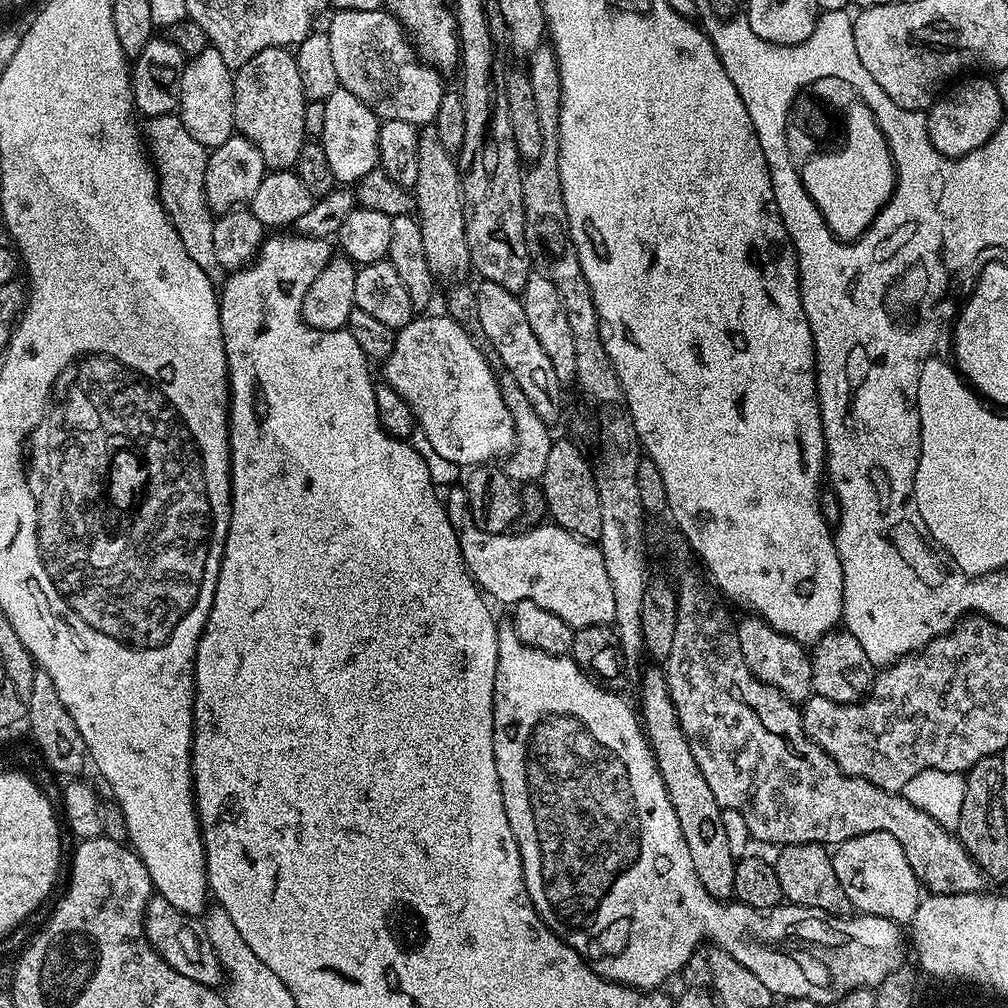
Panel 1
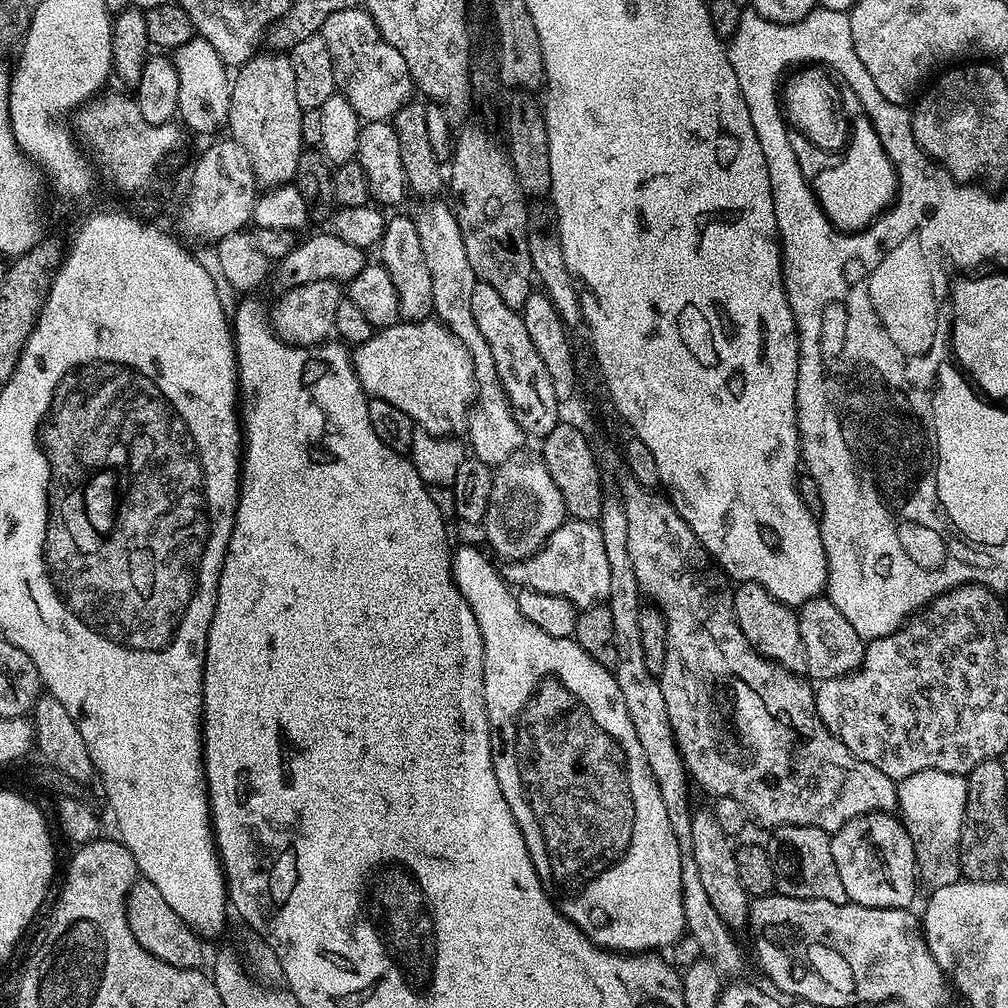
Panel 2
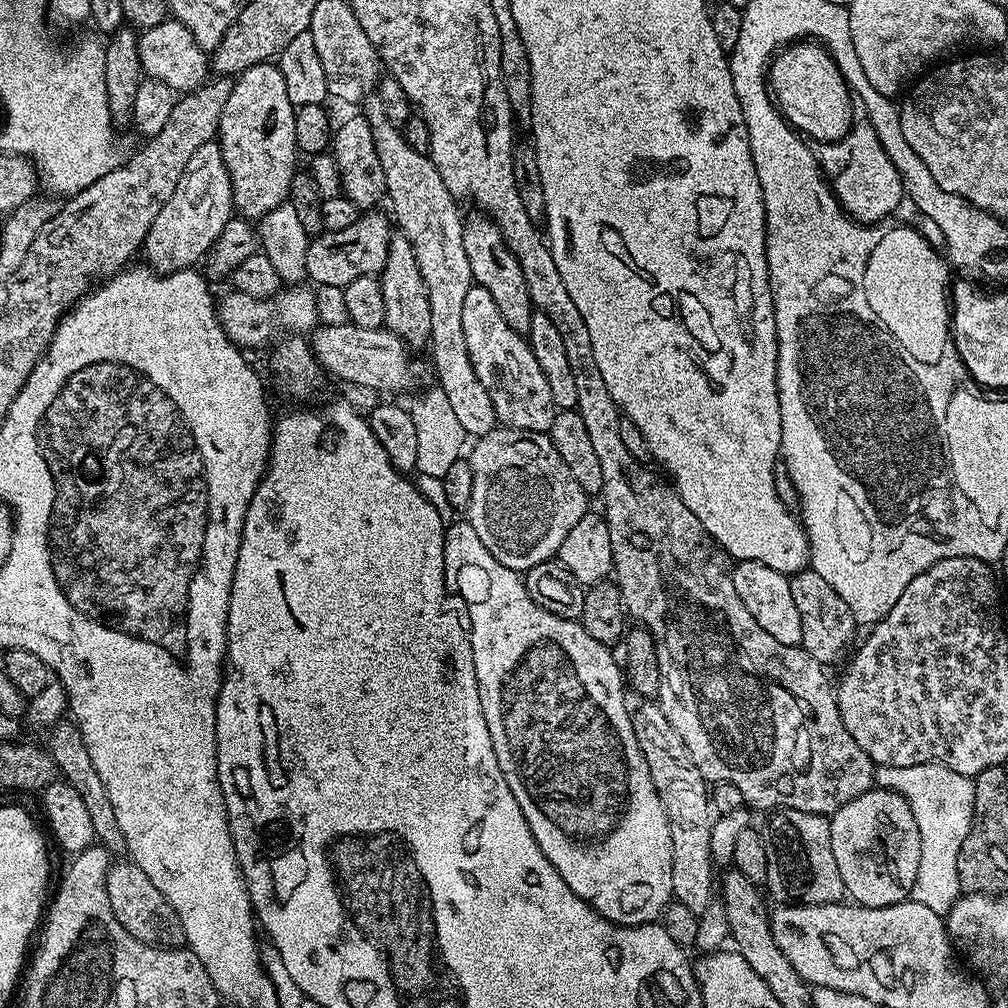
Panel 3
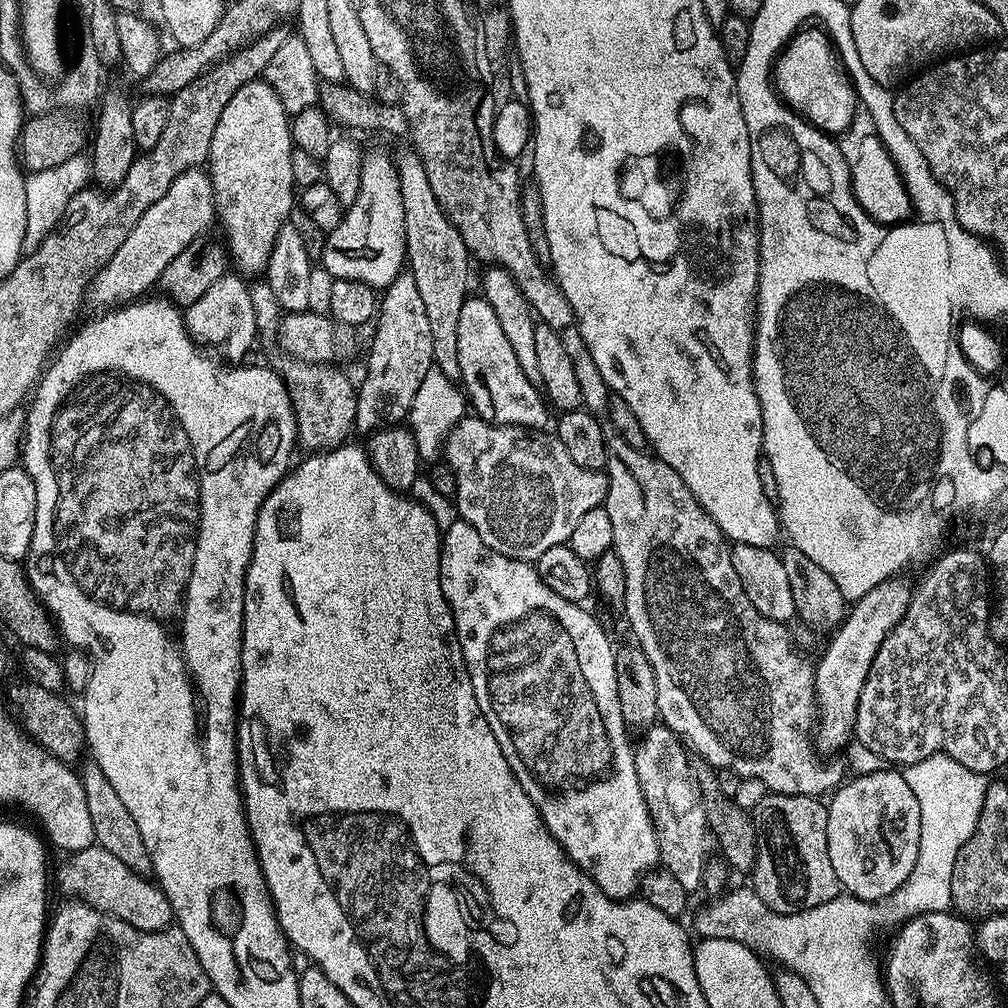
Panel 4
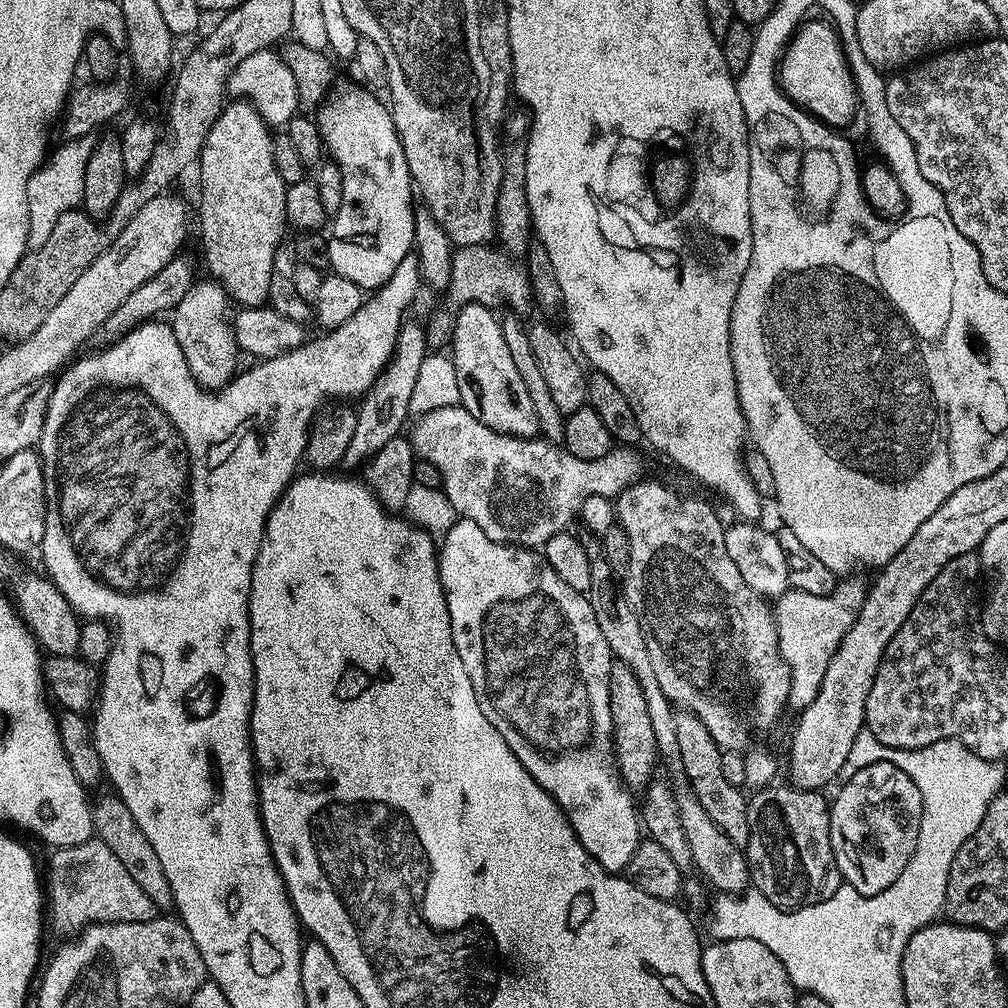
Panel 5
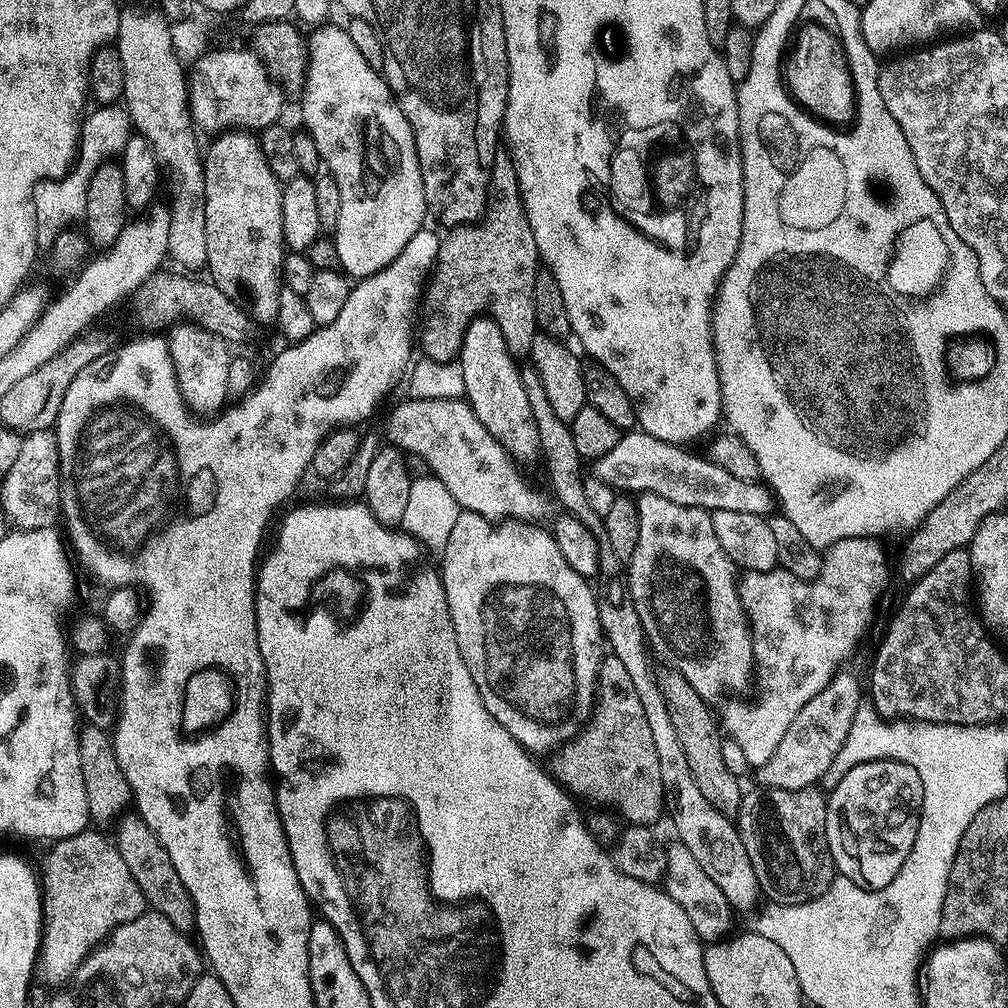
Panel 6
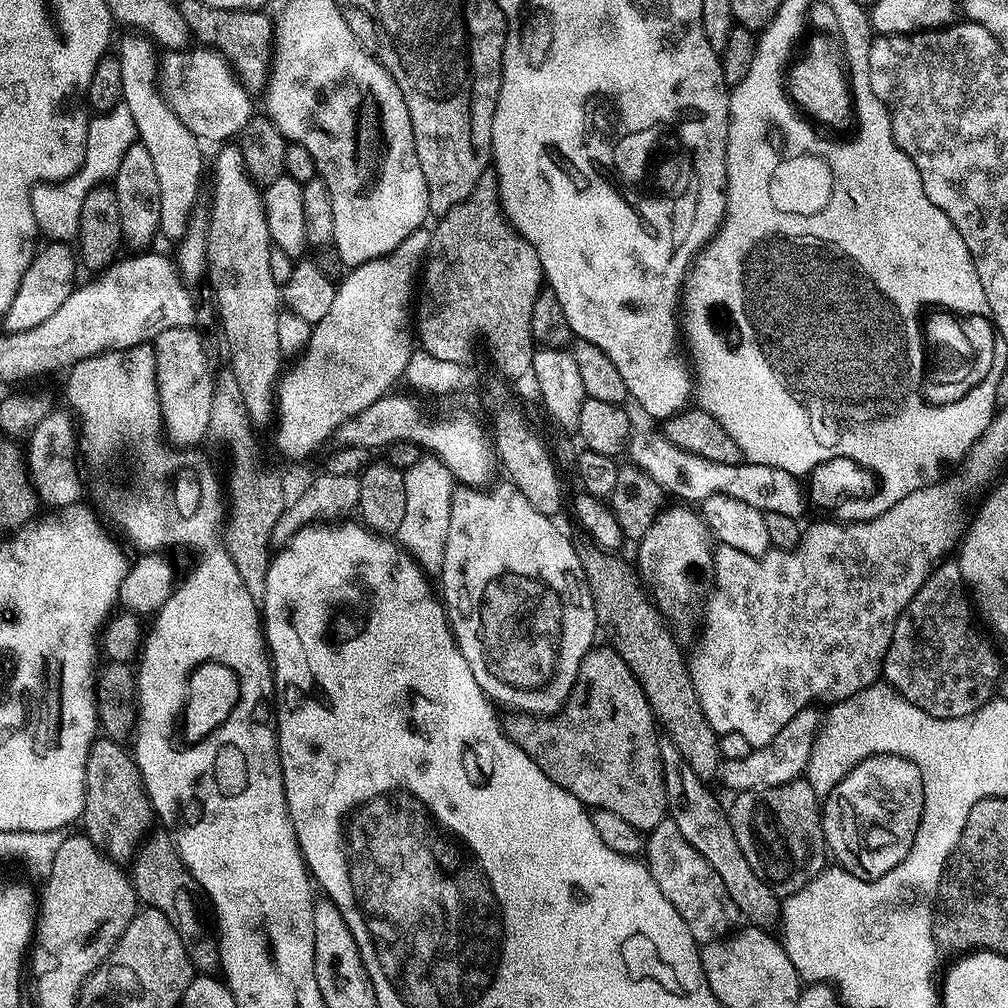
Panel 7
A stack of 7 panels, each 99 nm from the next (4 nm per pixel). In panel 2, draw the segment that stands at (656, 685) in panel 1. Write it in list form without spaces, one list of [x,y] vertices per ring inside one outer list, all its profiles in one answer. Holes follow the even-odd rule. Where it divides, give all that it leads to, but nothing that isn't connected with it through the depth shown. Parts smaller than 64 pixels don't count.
[[[697,807],[692,813],[690,822],[692,830],[692,851],[690,858],[698,862],[698,874],[702,877],[702,886],[714,910],[718,910],[718,918],[733,930],[742,929],[748,923],[750,897],[746,886],[742,886],[742,878],[738,878],[738,862],[733,837],[718,826],[718,818],[714,818],[711,807]]]

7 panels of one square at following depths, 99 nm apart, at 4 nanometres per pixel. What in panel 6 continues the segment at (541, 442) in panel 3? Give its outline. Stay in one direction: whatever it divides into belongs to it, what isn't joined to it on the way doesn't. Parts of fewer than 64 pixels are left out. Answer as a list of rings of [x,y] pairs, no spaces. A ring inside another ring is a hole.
[[[404,398],[404,401],[393,410],[384,424],[384,432],[388,435],[387,443],[399,448],[405,454],[418,454],[418,458],[426,458],[428,472],[438,477],[442,486],[454,494],[456,503],[466,512],[474,512],[485,516],[487,520],[502,522],[507,518],[517,518],[526,522],[537,519],[536,515],[543,510],[544,504],[536,492],[528,489],[526,481],[520,477],[521,469],[508,451],[478,422],[474,410],[467,399],[451,400],[417,400]],[[628,430],[621,435],[610,454],[602,454],[602,458],[595,460],[594,474],[621,493],[653,492],[655,496],[678,502],[678,506],[707,508],[711,513],[718,510],[738,510],[741,514],[758,514],[765,518],[773,515],[774,493],[767,484],[759,479],[743,481],[742,478],[734,478],[729,471],[715,465],[703,455],[695,456],[688,451],[692,450],[662,442],[639,430]]]

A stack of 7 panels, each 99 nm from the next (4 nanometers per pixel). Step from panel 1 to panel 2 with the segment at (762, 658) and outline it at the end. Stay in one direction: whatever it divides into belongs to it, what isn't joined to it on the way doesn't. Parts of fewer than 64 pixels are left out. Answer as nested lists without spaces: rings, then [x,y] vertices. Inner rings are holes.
[[[743,582],[737,583],[732,592],[732,608],[736,612],[736,621],[742,634],[746,634],[748,641],[761,656],[773,664],[779,664],[788,672],[807,673],[806,646],[802,643],[800,617],[793,609],[781,600],[775,600],[762,585]]]

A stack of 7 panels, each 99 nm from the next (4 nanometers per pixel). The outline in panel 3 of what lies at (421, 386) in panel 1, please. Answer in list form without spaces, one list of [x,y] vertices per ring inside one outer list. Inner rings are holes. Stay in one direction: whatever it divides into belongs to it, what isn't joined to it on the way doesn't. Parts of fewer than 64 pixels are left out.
[[[351,322],[338,326],[320,324],[311,333],[310,347],[321,368],[360,388],[400,388],[408,376],[409,349],[400,337],[383,327],[359,328]]]

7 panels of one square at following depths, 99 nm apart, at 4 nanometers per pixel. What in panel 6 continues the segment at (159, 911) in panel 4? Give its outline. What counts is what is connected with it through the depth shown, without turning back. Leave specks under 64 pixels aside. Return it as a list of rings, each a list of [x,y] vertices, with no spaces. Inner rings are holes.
[[[85,830],[51,845],[42,872],[42,931],[38,972],[48,984],[64,986],[81,962],[118,926],[134,922],[146,910],[142,890],[122,862],[122,854],[100,830]]]

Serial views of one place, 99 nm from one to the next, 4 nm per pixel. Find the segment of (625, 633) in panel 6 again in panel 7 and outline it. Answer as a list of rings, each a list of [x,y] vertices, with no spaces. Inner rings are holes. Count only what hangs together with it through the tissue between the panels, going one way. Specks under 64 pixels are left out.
[[[661,743],[660,757],[664,767],[668,816],[676,823],[678,830],[682,830],[682,838],[686,838],[686,842],[690,842],[690,846],[694,846],[694,850],[698,850],[698,854],[702,854],[702,858],[706,858],[706,862],[710,862],[710,866],[714,870],[718,870],[718,878],[722,878],[730,898],[734,898],[734,906],[738,906],[741,917],[749,925],[772,926],[768,924],[777,923],[780,920],[781,897],[776,895],[774,889],[765,880],[758,878],[758,874],[754,874],[754,870],[750,870],[750,862],[746,862],[746,854],[742,854],[742,850],[738,846],[738,838],[734,838],[734,830],[728,821],[725,805],[720,805],[719,798],[708,789],[709,785],[706,781],[698,778],[698,774],[694,774],[694,770],[690,770],[690,762],[686,762],[686,758],[682,758],[682,754],[678,754],[678,750],[673,744]]]

